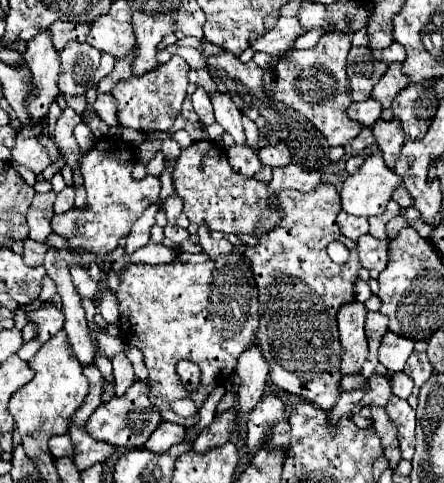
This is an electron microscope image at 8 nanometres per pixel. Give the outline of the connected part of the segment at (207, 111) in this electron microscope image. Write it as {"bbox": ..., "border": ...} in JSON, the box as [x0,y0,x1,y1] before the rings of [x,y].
{"bbox":[192,85,214,125],"border":[[[196,85],[196,91],[192,93],[192,105],[194,105],[194,111],[198,113],[200,121],[204,125],[212,125],[214,123],[214,111],[212,111],[212,103],[210,103],[210,97],[208,93],[204,91],[202,85]]]}

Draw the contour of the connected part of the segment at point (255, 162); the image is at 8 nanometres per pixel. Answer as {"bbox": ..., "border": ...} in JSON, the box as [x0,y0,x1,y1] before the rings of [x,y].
{"bbox":[226,145,262,177],"border":[[[232,145],[232,147],[226,149],[226,155],[228,155],[228,161],[230,161],[232,169],[242,173],[242,175],[252,177],[256,171],[262,169],[262,163],[260,163],[258,155],[246,145]]]}

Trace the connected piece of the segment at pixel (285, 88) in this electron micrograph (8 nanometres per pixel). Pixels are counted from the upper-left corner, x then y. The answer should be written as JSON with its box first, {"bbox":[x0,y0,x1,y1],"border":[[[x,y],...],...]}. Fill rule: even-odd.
{"bbox":[274,31,362,145],"border":[[[340,31],[324,33],[312,49],[290,51],[288,57],[280,61],[274,71],[276,73],[274,99],[284,101],[288,107],[306,115],[306,119],[328,139],[330,145],[346,145],[362,129],[362,123],[356,123],[346,115],[346,109],[352,103],[346,75],[346,55],[352,47],[352,36],[353,33]]]}

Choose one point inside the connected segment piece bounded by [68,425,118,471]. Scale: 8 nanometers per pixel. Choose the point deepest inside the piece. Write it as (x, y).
(88, 451)

